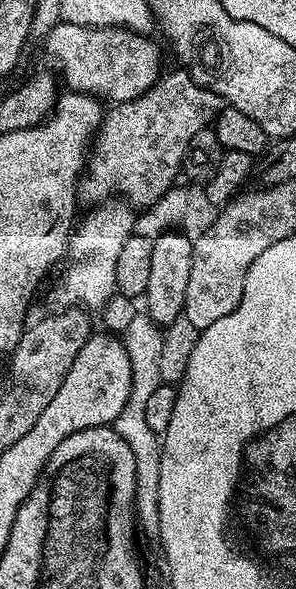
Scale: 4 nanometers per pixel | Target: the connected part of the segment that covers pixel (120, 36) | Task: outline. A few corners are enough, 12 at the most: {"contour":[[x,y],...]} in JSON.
{"contour":[[61,22],[42,47],[71,91],[118,105],[153,88],[160,52],[126,27]]}

